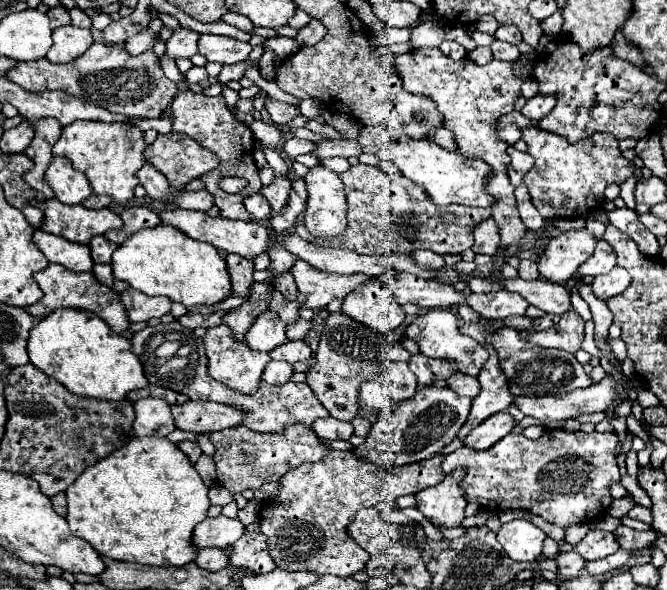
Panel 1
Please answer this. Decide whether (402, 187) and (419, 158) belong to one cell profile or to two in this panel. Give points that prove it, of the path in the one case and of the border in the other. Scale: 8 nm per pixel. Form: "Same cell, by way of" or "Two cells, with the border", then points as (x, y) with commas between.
Two cells, with the border (375, 166), (378, 166), (388, 176), (403, 174), (403, 176), (410, 178), (412, 182), (423, 186), (432, 202), (438, 206), (444, 207), (456, 204)

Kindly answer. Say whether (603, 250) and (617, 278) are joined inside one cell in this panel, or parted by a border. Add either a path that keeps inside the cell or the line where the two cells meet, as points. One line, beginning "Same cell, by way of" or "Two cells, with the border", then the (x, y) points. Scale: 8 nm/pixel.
Two cells, with the border (594, 277), (599, 276), (600, 274), (607, 274), (608, 272), (610, 272), (610, 270), (612, 270), (612, 268), (615, 268), (617, 266)

